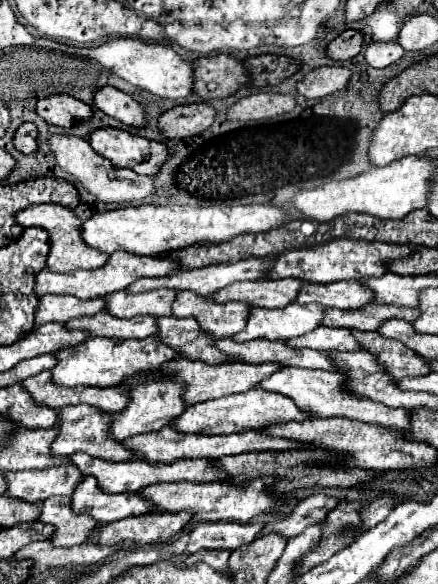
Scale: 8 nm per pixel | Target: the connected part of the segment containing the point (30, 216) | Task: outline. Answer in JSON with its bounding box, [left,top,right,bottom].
[17,205,109,273]

